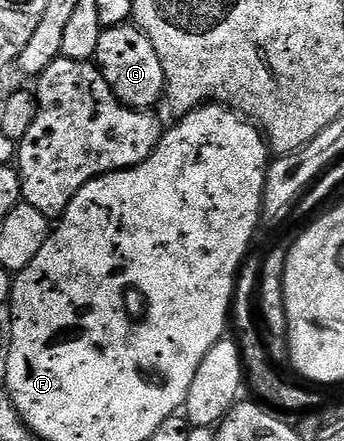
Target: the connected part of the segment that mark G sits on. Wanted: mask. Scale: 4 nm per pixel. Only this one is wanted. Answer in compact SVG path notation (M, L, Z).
M124 24L106 27L101 40L97 40L97 52L93 61L105 76L109 88L132 110L150 111L159 101L164 101L166 80L157 48L149 44L138 26Z

